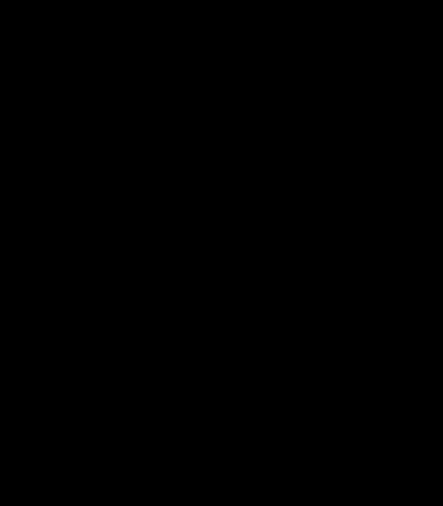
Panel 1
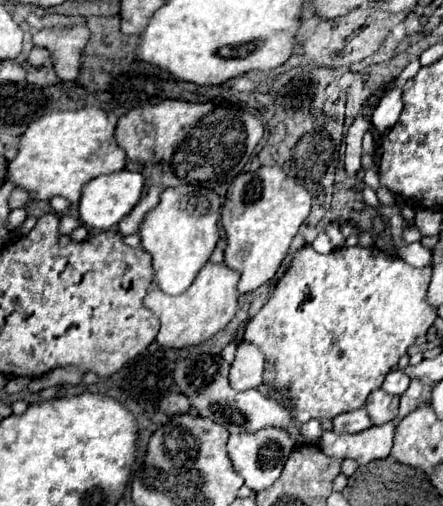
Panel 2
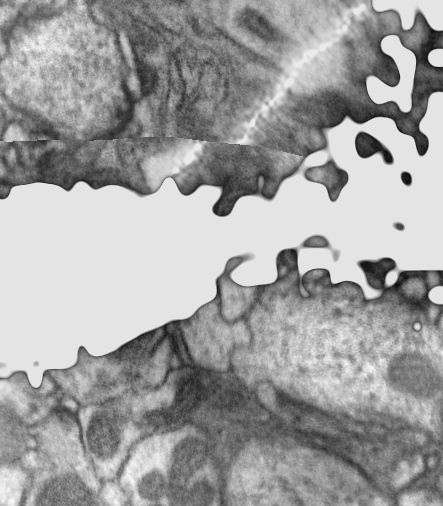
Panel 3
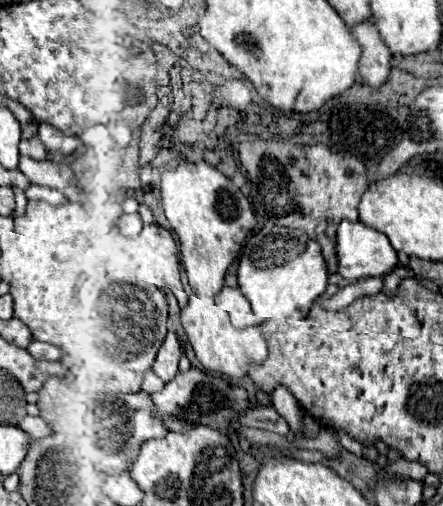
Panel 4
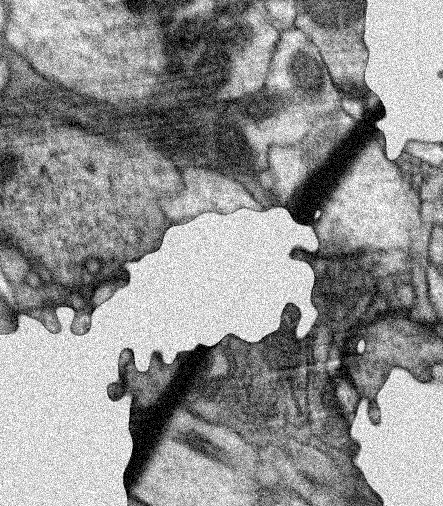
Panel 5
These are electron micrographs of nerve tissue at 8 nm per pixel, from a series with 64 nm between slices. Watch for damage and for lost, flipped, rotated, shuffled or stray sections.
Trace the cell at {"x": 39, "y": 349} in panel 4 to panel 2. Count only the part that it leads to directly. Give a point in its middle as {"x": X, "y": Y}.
{"x": 353, "y": 423}

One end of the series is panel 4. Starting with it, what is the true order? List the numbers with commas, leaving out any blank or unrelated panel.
4, 3, 5, 2

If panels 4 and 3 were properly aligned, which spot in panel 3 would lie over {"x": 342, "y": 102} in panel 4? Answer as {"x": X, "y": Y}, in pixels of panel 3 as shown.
{"x": 339, "y": 96}

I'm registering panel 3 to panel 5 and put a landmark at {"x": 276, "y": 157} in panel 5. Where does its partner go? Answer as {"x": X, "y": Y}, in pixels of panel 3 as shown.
{"x": 157, "y": 379}

